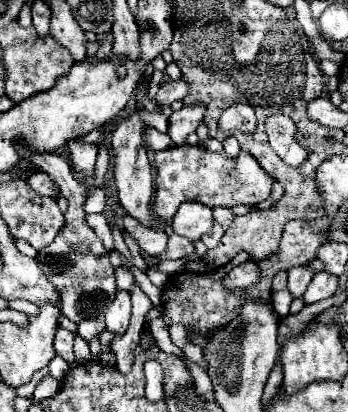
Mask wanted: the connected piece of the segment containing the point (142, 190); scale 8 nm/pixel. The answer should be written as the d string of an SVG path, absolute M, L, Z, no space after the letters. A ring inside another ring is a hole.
M137 108L133 116L121 120L113 134L111 134L111 150L115 154L115 184L119 190L119 202L127 210L129 216L137 218L141 224L153 230L163 230L167 234L173 232L169 224L161 224L153 214L151 214L151 196L153 196L153 176L151 174L151 164L147 158L147 150L143 146L141 132L145 128L155 128L163 134L168 130L168 118L160 112L148 112L145 108Z

